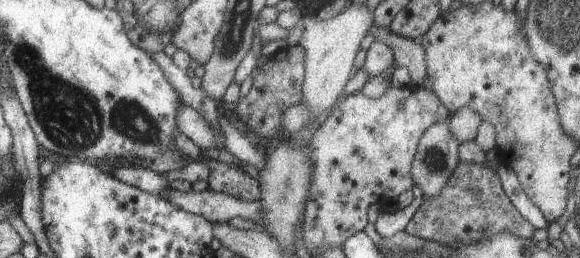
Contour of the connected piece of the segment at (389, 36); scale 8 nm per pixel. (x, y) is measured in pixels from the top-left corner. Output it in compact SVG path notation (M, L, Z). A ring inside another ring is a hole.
M376 24L369 29L369 35L375 41L387 44L393 51L394 63L398 67L405 67L409 71L411 75L411 82L408 83L409 87L426 87L424 83L427 76L426 54L419 43L393 33L389 27L377 27Z

